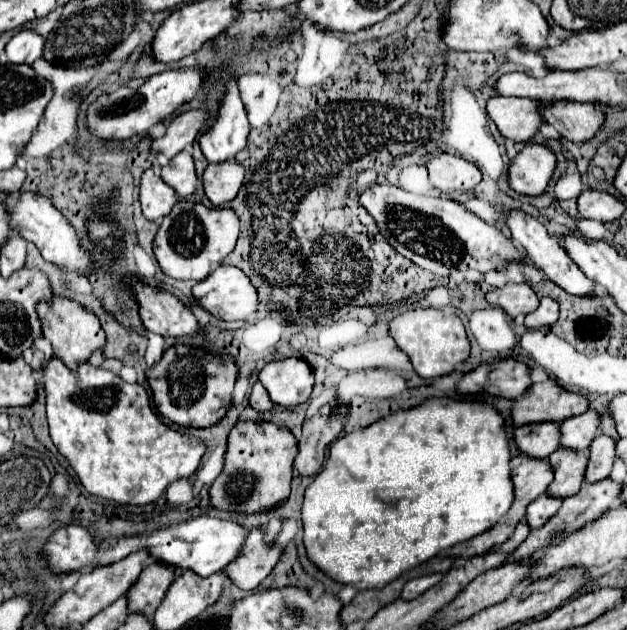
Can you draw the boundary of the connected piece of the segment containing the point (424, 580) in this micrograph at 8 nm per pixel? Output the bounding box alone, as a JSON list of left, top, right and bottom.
[402,573,442,601]

